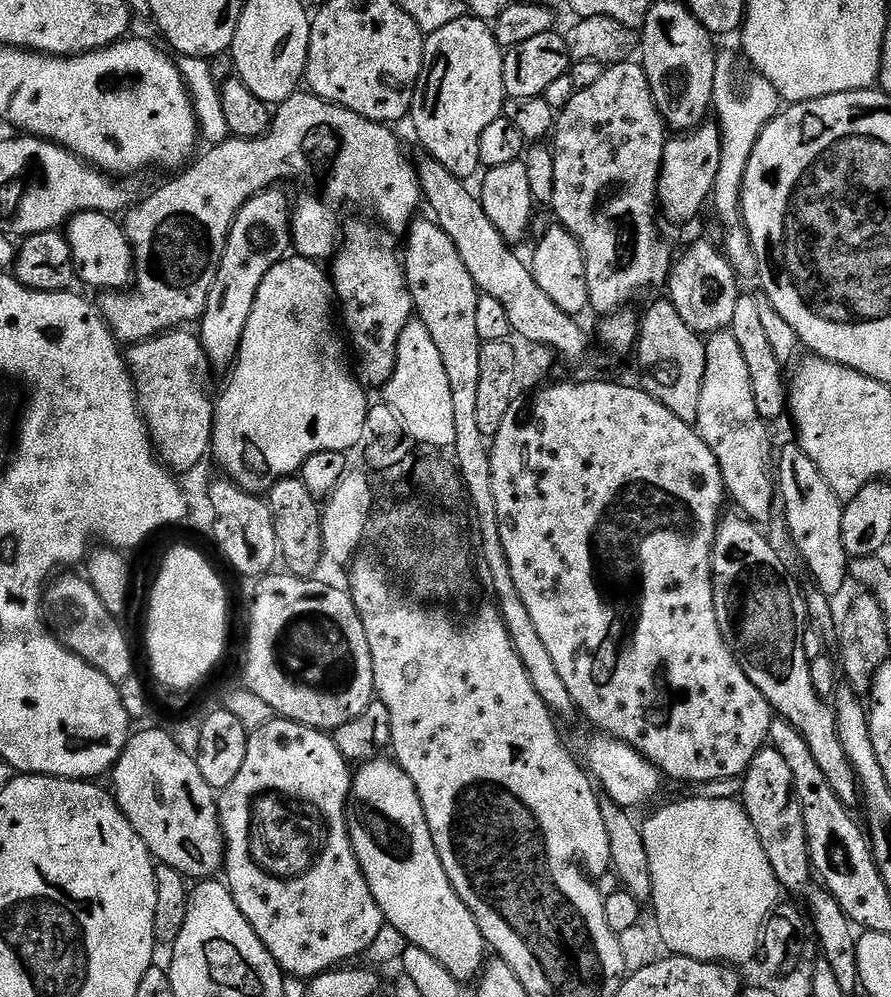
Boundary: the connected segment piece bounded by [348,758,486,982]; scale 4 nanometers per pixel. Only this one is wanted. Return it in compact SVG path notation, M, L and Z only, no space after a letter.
M395 759L371 760L369 764L359 765L355 769L350 793L348 833L352 836L354 854L370 886L370 894L374 894L374 902L378 902L387 927L405 936L411 947L426 950L426 954L438 958L438 962L442 962L442 966L446 966L446 970L450 970L456 980L475 981L486 963L484 935L482 930L478 930L478 922L474 922L474 914L470 914L466 902L458 898L450 878L446 878L446 870L442 870L442 858L438 858L418 790Z

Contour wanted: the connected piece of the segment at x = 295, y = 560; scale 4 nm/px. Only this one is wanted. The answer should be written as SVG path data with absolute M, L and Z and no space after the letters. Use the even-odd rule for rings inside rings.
M299 475L282 478L266 494L266 499L272 517L274 530L280 540L279 555L286 563L287 571L293 576L308 578L320 564L320 559L325 559L324 551L324 518L322 515L321 501L310 490L306 490L306 482Z

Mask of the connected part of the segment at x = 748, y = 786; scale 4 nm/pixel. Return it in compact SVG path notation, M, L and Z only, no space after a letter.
M766 746L757 754L742 778L741 803L758 831L759 842L770 859L775 877L781 887L794 894L804 894L814 880L814 869L809 858L805 819L802 818L801 804L793 786L793 775L786 758L775 748Z

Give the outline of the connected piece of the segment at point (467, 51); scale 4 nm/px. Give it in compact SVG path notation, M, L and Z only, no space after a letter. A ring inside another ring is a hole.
M471 14L459 16L442 30L427 33L424 70L416 84L410 121L423 151L442 162L450 174L469 178L481 171L482 134L490 122L501 119L504 111L505 55L493 25Z

